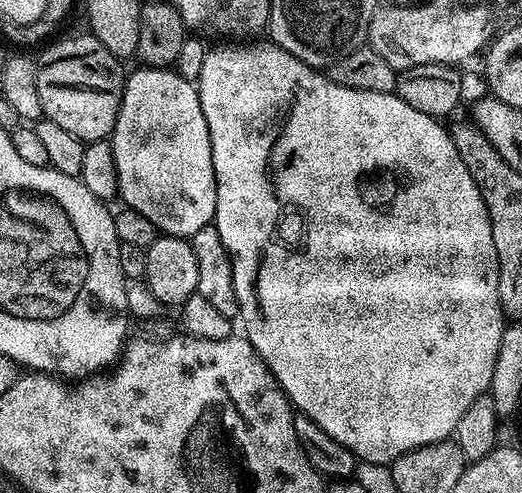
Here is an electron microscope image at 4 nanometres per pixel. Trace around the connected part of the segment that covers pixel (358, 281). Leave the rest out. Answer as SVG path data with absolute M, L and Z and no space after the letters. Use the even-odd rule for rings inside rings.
M263 38L258 42L223 42L220 48L211 48L205 58L205 66L201 66L201 74L197 81L201 110L205 110L205 122L209 126L211 153L213 154L213 170L215 171L215 189L217 190L217 206L213 221L217 234L221 234L221 242L225 242L227 252L231 256L233 266L233 286L239 303L238 319L243 320L242 335L257 350L257 354L269 366L269 370L279 383L279 388L296 413L308 416L329 438L341 442L345 450L354 454L356 461L367 464L390 465L401 454L414 448L420 448L433 442L454 437L457 422L461 422L465 410L473 406L479 396L484 395L491 387L493 366L497 362L497 350L501 346L501 334L505 327L505 317L501 298L499 297L499 263L497 262L497 246L493 242L493 226L489 222L489 210L485 210L485 202L481 198L481 190L477 182L473 182L473 174L465 170L465 162L461 162L461 154L457 146L453 146L453 138L446 127L442 128L440 121L429 114L421 114L421 110L413 110L409 102L405 102L395 92L370 92L369 90L349 90L349 86L337 86L330 75L324 74L318 68L310 68L293 54L286 52L281 46L272 44L270 39Z

